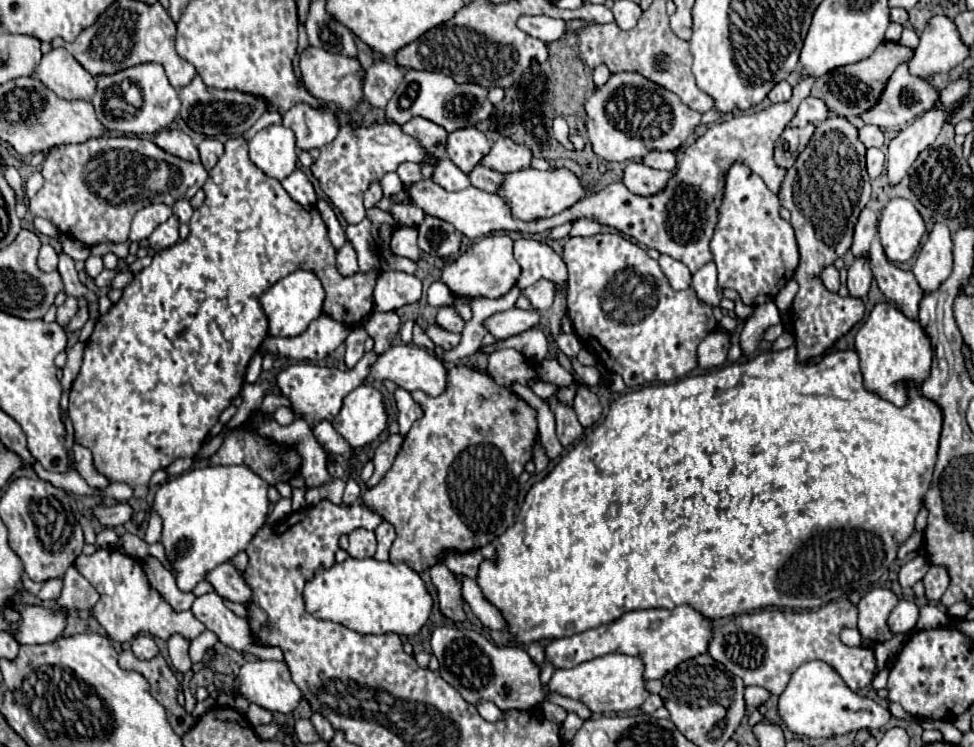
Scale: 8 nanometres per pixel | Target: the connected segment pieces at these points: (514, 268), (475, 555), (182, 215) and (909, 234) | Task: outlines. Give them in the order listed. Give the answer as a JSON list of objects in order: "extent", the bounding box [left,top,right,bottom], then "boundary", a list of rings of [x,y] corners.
[{"extent":[442,235,520,299],"boundary":[[[488,235],[476,241],[466,253],[462,253],[454,263],[444,267],[442,281],[452,293],[464,297],[488,297],[496,299],[506,295],[520,277],[520,265],[512,255],[512,239],[508,235]]]},{"extent":[440,547,496,579],"boundary":[[[482,547],[470,553],[444,553],[440,557],[440,561],[454,573],[458,575],[466,575],[470,579],[478,577],[478,569],[482,561],[496,561],[496,549],[494,547]]]},{"extent":[172,201,192,223],"boundary":[[[176,201],[176,203],[172,205],[172,209],[174,209],[174,215],[180,219],[180,223],[188,223],[188,221],[190,221],[190,217],[192,217],[192,207],[190,207],[188,201]]]},{"extent":[880,199,924,263],"boundary":[[[890,199],[880,213],[880,239],[892,263],[908,261],[924,235],[924,221],[908,199]]]}]

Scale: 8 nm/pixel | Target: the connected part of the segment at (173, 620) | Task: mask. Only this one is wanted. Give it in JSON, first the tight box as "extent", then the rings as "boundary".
{"extent":[74,547,206,643],"boundary":[[[116,547],[98,549],[94,555],[80,555],[74,563],[82,577],[86,577],[92,587],[100,593],[100,601],[92,609],[98,623],[106,629],[112,641],[126,643],[140,633],[150,633],[158,639],[170,639],[172,635],[182,635],[184,639],[196,639],[206,627],[190,611],[174,611],[162,595],[150,585],[144,567],[138,559],[122,553]]]}

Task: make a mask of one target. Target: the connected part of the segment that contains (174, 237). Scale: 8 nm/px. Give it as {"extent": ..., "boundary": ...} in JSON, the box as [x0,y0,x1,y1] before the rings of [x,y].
{"extent":[148,215,180,251],"boundary":[[[174,215],[166,223],[158,225],[154,229],[154,233],[148,237],[150,249],[152,251],[162,251],[162,249],[172,247],[178,241],[178,227],[180,227],[180,223],[178,223],[178,219]]]}

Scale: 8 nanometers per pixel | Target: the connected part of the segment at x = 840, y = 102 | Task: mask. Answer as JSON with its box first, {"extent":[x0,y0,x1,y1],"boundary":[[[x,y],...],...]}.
{"extent":[810,41,912,119],"boundary":[[[884,41],[884,43],[878,45],[878,49],[868,59],[862,59],[858,63],[832,69],[826,75],[818,77],[814,81],[814,87],[812,87],[810,95],[822,99],[828,105],[828,109],[834,111],[836,115],[842,115],[846,119],[858,117],[860,111],[866,111],[868,107],[872,107],[872,103],[876,103],[884,83],[888,81],[888,75],[892,75],[896,65],[908,61],[910,57],[912,57],[912,51],[908,51],[906,47],[900,47],[898,43]]]}

